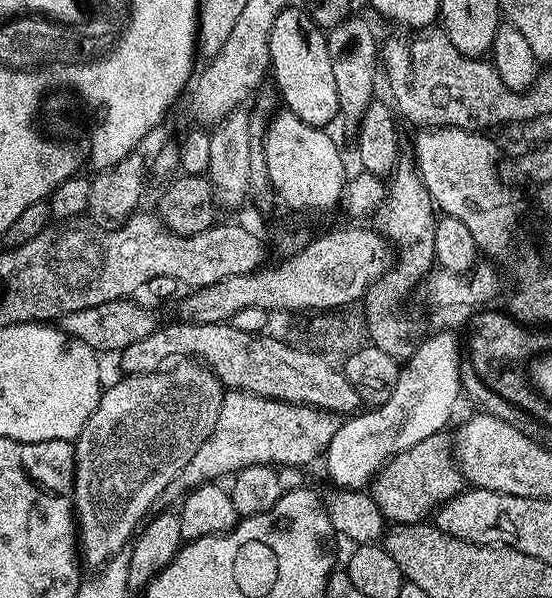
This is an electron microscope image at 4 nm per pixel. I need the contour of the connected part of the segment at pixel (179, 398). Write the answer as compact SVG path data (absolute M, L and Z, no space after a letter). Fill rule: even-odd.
M177 363L174 369L166 368L164 371L156 373L139 373L136 375L125 375L113 386L106 388L101 395L101 402L95 407L91 419L83 427L83 431L77 436L75 448L73 450L73 512L75 514L75 529L79 534L79 549L83 554L83 561L86 566L94 565L100 567L107 564L116 553L122 552L132 542L139 526L146 520L145 506L152 501L154 493L165 485L166 481L173 474L177 473L191 459L191 455L198 451L199 445L207 439L215 427L215 421L219 416L223 386L217 380L217 376L200 363Z

